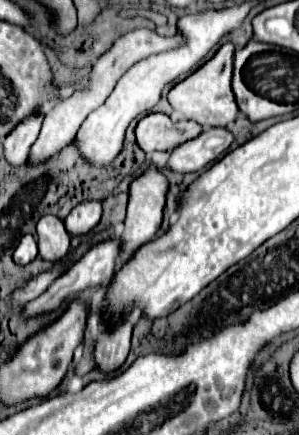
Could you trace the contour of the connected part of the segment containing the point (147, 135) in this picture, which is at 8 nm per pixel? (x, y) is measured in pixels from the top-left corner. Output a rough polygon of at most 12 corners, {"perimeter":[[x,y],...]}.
{"perimeter":[[148,113],[136,125],[144,153],[168,151],[202,127]]}

